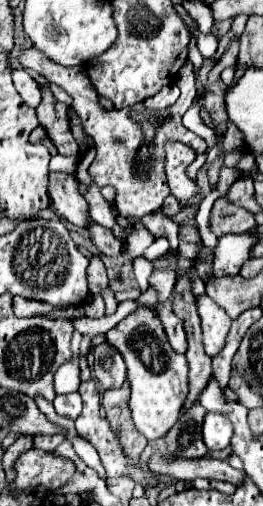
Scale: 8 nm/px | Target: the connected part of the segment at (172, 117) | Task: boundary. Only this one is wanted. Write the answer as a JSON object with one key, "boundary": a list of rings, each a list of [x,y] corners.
{"boundary":[[[35,46],[23,48],[19,62],[23,68],[43,76],[43,80],[47,80],[49,84],[61,86],[73,98],[71,108],[81,118],[85,132],[93,138],[97,148],[97,156],[93,164],[89,166],[89,174],[99,186],[113,186],[117,190],[115,202],[117,202],[119,216],[123,218],[129,218],[129,216],[141,218],[145,214],[151,214],[153,210],[161,208],[163,200],[169,196],[169,186],[165,184],[165,170],[163,170],[165,140],[179,140],[191,146],[193,150],[197,150],[197,154],[201,154],[207,148],[201,136],[193,134],[181,124],[183,114],[189,110],[193,100],[197,98],[195,72],[189,60],[179,70],[181,96],[171,108],[165,108],[165,110],[147,110],[143,104],[135,104],[135,108],[123,108],[123,110],[105,110],[99,104],[97,92],[93,84],[89,82],[87,70],[83,66],[71,66],[71,68],[61,66],[49,60],[47,56],[43,56],[43,52],[39,52]]]}

